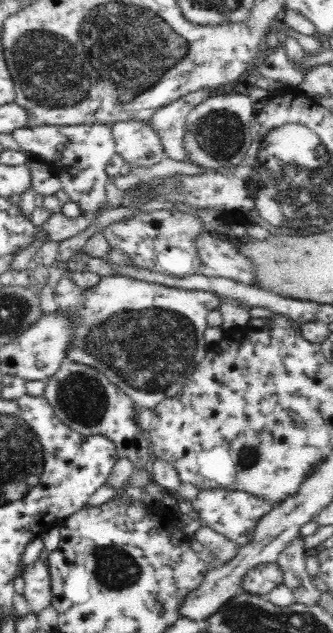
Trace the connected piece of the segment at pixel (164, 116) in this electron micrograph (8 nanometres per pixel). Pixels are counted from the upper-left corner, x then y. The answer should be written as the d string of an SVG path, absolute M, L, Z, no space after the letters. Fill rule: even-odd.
M207 88L189 93L178 101L173 101L170 105L159 109L150 119L150 126L157 132L166 157L185 161L185 148L183 148L185 121L187 121L189 113L209 98L211 93L213 90Z

